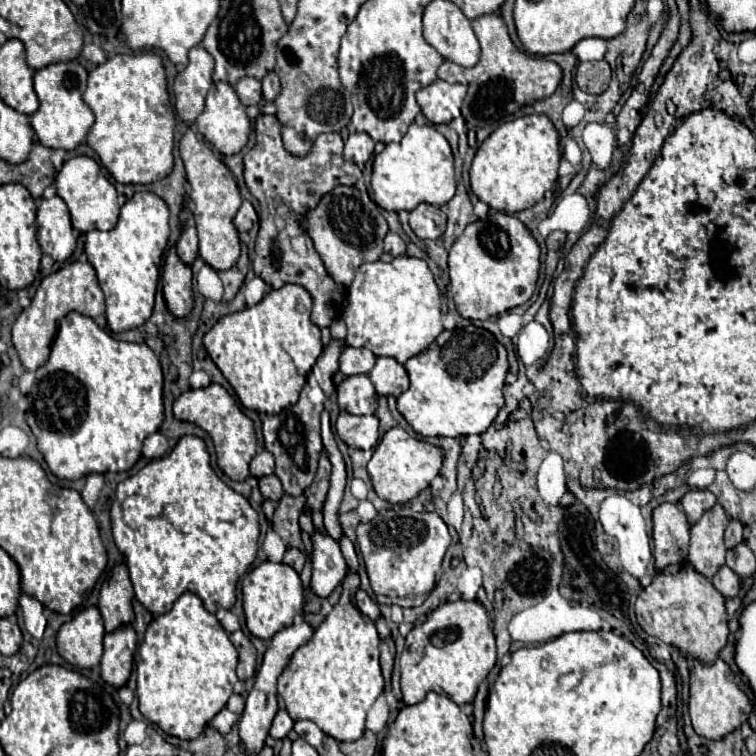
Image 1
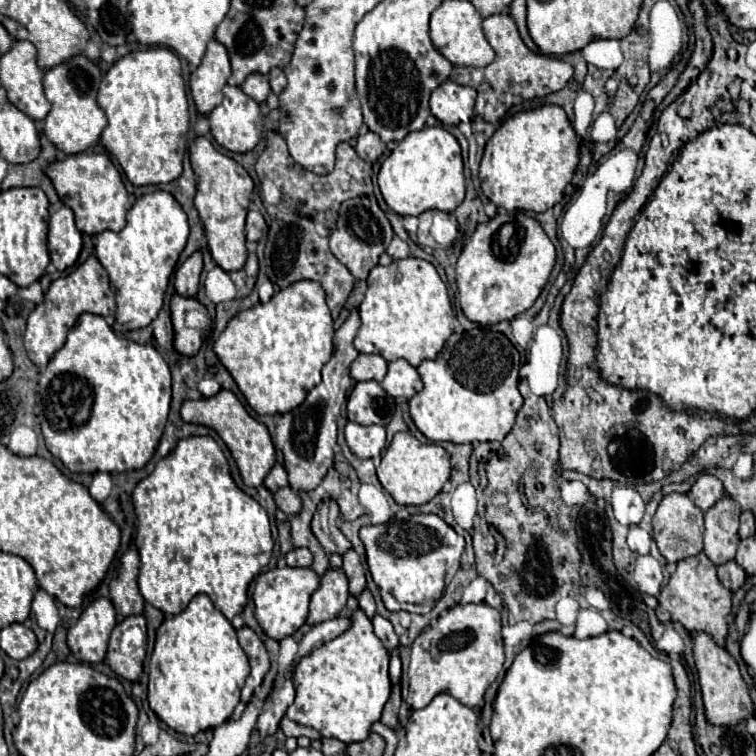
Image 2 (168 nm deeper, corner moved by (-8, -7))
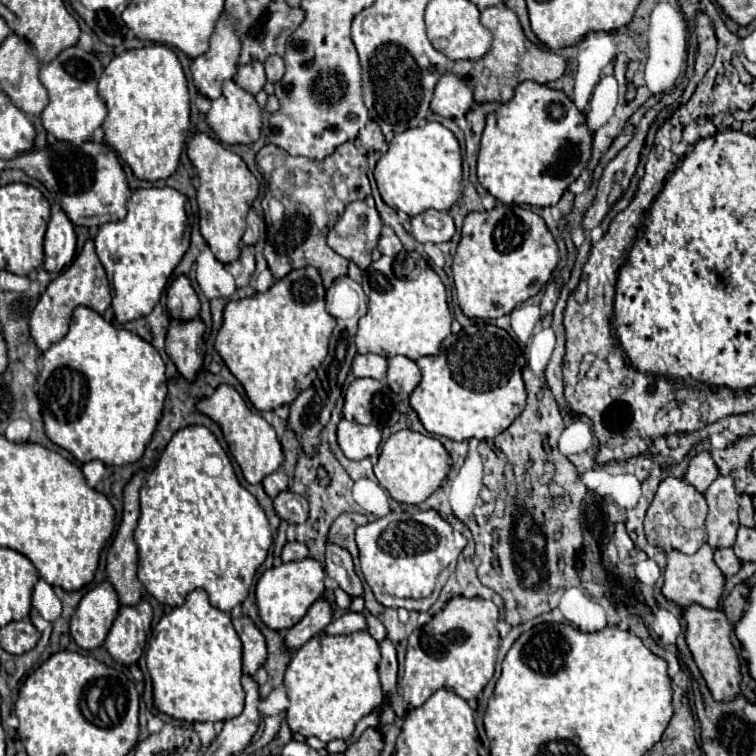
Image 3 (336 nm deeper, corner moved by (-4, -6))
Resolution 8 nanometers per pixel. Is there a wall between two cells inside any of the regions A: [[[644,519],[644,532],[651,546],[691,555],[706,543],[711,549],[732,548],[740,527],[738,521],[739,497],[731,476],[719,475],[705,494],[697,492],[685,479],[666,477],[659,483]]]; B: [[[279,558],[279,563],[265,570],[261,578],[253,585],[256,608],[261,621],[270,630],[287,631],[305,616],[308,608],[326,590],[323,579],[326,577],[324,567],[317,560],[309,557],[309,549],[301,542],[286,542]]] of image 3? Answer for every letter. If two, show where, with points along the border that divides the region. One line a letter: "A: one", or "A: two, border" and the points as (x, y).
A: two, border (704, 495), (707, 506), (703, 523), (705, 526), (706, 542)
B: two, border (308, 557), (293, 561), (279, 562)

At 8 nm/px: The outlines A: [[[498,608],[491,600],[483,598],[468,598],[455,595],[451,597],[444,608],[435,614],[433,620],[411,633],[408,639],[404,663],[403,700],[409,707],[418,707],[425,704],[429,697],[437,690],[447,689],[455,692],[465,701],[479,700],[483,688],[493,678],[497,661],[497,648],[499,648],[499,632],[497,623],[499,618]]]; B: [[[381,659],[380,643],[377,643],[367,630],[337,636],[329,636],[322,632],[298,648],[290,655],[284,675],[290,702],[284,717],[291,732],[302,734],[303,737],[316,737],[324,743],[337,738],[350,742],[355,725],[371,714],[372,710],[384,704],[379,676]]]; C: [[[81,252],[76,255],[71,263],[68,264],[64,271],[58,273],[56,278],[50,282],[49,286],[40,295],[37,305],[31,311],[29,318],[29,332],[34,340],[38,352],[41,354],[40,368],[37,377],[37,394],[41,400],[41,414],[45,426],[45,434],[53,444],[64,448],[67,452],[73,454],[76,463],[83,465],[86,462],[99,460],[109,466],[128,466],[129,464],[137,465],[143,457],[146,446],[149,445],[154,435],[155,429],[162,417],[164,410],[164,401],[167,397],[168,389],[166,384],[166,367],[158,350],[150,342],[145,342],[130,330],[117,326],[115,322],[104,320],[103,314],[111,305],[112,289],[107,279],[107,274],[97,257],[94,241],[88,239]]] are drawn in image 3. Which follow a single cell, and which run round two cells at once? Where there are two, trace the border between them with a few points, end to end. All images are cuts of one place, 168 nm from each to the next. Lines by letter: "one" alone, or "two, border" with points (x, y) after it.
A: one
B: one
C: two, border (101, 315), (86, 305), (79, 305), (72, 312), (66, 334), (40, 353)

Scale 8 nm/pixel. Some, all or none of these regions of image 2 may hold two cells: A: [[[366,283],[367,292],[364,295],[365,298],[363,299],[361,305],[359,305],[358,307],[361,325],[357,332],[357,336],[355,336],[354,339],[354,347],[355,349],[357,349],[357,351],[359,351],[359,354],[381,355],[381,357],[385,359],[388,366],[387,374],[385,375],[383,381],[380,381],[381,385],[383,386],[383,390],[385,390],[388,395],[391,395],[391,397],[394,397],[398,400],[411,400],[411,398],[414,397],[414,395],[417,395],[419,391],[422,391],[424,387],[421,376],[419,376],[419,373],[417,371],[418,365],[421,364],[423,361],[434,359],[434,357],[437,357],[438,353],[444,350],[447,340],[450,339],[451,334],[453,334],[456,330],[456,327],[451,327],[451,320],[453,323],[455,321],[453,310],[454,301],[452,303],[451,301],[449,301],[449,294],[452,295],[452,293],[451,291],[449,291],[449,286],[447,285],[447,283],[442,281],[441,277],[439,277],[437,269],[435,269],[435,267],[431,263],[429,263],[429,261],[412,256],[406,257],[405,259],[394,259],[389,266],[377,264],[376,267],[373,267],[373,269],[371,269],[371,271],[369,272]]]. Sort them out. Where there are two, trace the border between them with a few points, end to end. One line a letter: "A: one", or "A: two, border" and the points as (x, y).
A: two, border (387, 363), (397, 358), (404, 358), (416, 368)

